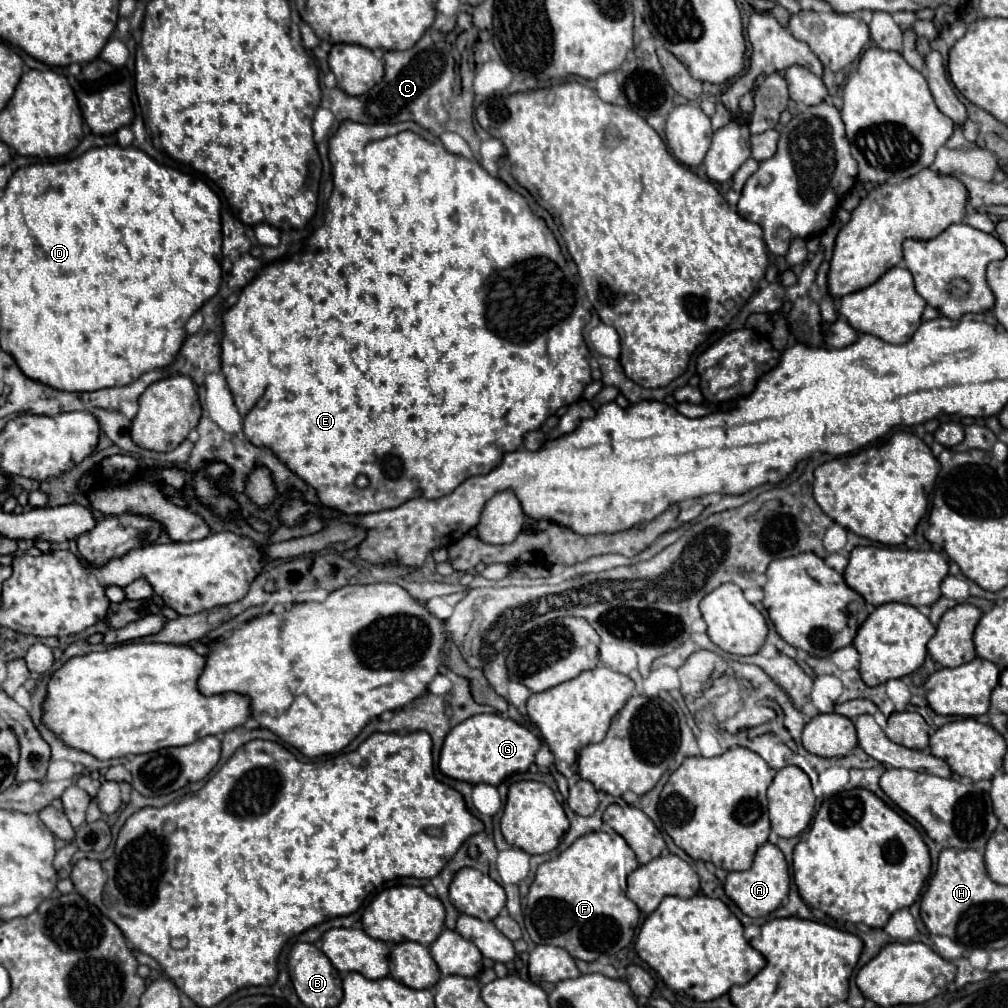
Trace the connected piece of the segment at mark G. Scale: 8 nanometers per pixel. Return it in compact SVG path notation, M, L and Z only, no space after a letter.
M478 714L450 730L442 746L438 768L442 774L456 780L500 786L508 776L516 772L526 772L534 762L540 746L542 738L532 734L528 728L520 726L512 718L506 718L502 714Z

